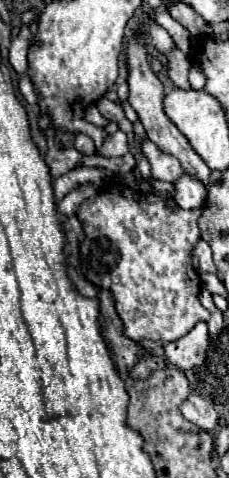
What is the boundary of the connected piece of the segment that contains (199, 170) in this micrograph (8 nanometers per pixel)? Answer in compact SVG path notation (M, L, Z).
M134 31L132 37L128 39L128 49L126 49L126 65L128 65L128 87L129 96L128 102L132 105L132 108L142 125L146 127L146 135L150 141L154 141L162 151L174 155L180 163L182 163L182 169L186 173L192 173L194 177L198 177L200 181L208 183L208 175L210 175L210 169L208 165L200 159L200 155L192 149L192 145L188 143L188 139L178 131L178 127L168 119L168 115L164 113L164 107L162 107L162 101L164 101L164 85L160 83L160 79L154 75L154 71L150 69L150 63L148 63L148 47L146 47L146 41L144 41L144 35L140 31Z

